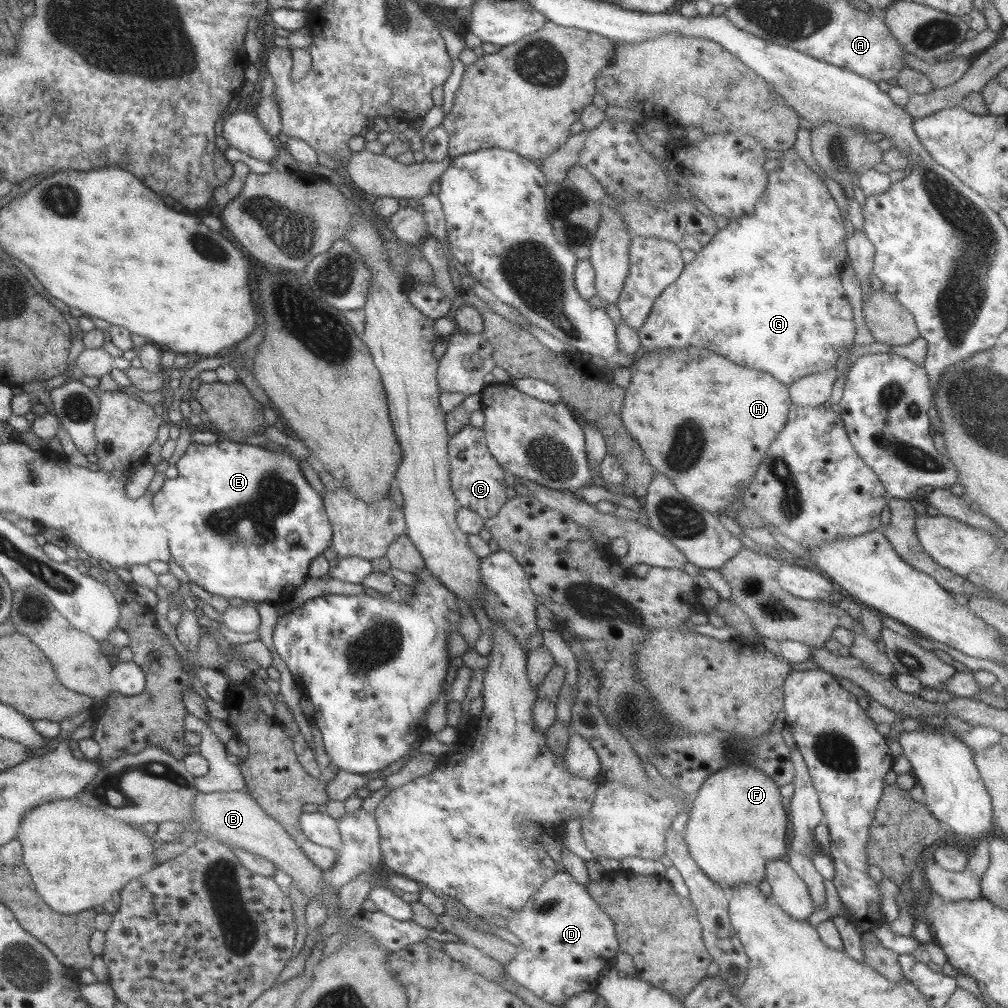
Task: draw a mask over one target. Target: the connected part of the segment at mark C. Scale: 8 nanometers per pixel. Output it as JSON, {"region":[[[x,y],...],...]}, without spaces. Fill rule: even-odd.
{"region":[[[470,424],[457,430],[457,434],[448,437],[449,454],[449,487],[461,507],[473,510],[481,518],[486,519],[499,512],[503,503],[510,497],[510,491],[504,484],[503,470],[485,446],[482,428]]]}

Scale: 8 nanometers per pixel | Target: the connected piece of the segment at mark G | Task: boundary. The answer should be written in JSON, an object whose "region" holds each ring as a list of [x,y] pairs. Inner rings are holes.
{"region":[[[793,148],[783,150],[782,156],[776,158],[775,161],[777,161],[777,168],[773,172],[767,172],[767,180],[765,180],[767,186],[755,204],[754,214],[736,218],[736,220],[730,221],[723,230],[719,230],[704,248],[695,252],[695,259],[685,264],[675,283],[665,286],[661,290],[661,294],[655,298],[649,316],[636,330],[644,353],[657,350],[673,350],[675,352],[685,348],[703,348],[723,355],[739,366],[769,373],[777,381],[789,386],[807,374],[825,371],[825,369],[835,366],[841,349],[847,345],[853,345],[855,336],[853,314],[839,279],[839,274],[845,266],[846,245],[843,242],[845,240],[843,220],[839,215],[836,203],[819,176],[805,165]]]}

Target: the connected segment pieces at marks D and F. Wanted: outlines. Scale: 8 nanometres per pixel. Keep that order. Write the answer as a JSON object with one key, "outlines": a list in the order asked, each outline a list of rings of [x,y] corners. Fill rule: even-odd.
{"outlines":[[[[557,870],[521,909],[507,917],[507,930],[521,943],[504,970],[523,988],[559,1007],[567,998],[593,990],[599,972],[613,966],[620,951],[611,917],[567,871]]],[[[731,764],[709,774],[692,797],[685,834],[687,850],[699,870],[722,888],[741,882],[758,884],[765,878],[767,860],[781,859],[785,854],[787,818],[781,804],[779,787],[767,774],[747,764]]]]}

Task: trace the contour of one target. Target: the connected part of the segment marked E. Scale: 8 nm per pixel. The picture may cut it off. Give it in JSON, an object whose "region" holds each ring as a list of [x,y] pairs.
{"region":[[[221,439],[209,445],[198,443],[189,443],[184,454],[175,462],[177,477],[166,478],[163,486],[152,495],[151,505],[158,523],[167,532],[167,546],[171,559],[176,565],[185,571],[189,580],[197,586],[211,594],[229,597],[241,598],[245,602],[253,600],[255,602],[274,602],[284,603],[291,597],[291,592],[303,584],[303,580],[308,576],[309,563],[322,554],[322,552],[331,545],[332,528],[321,500],[321,496],[315,489],[305,481],[304,475],[299,468],[299,463],[295,457],[289,457],[287,448],[281,452],[269,452],[259,445],[249,445],[247,443],[237,443],[233,440]]]}

